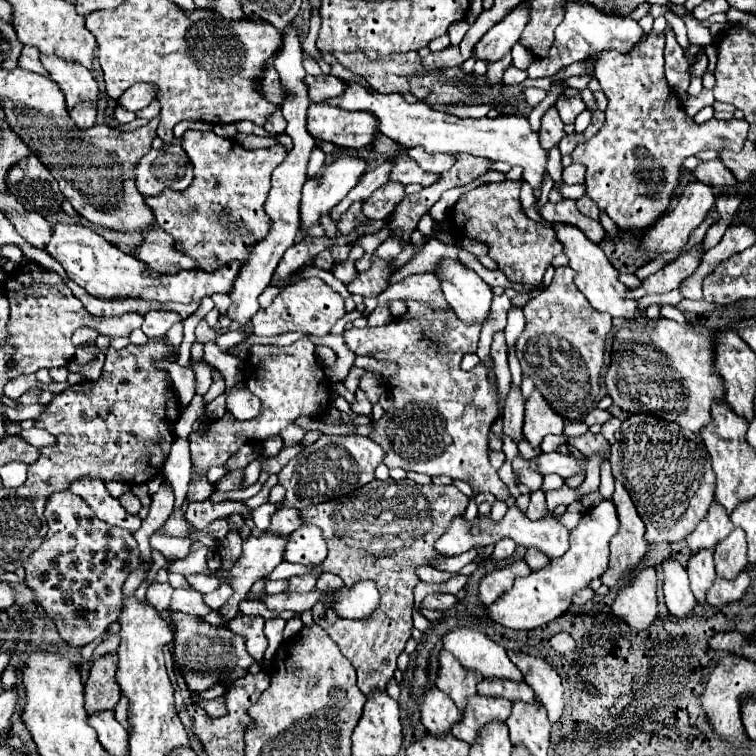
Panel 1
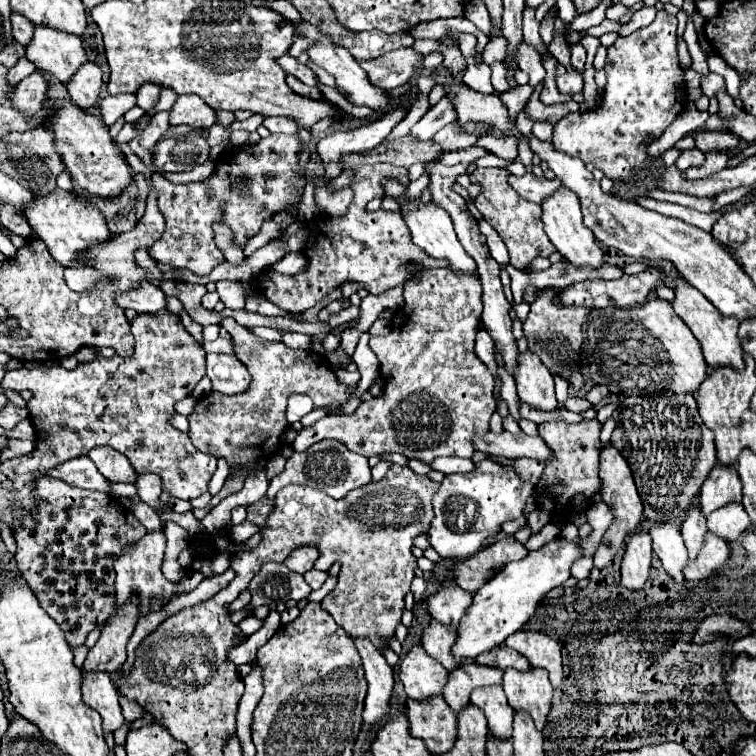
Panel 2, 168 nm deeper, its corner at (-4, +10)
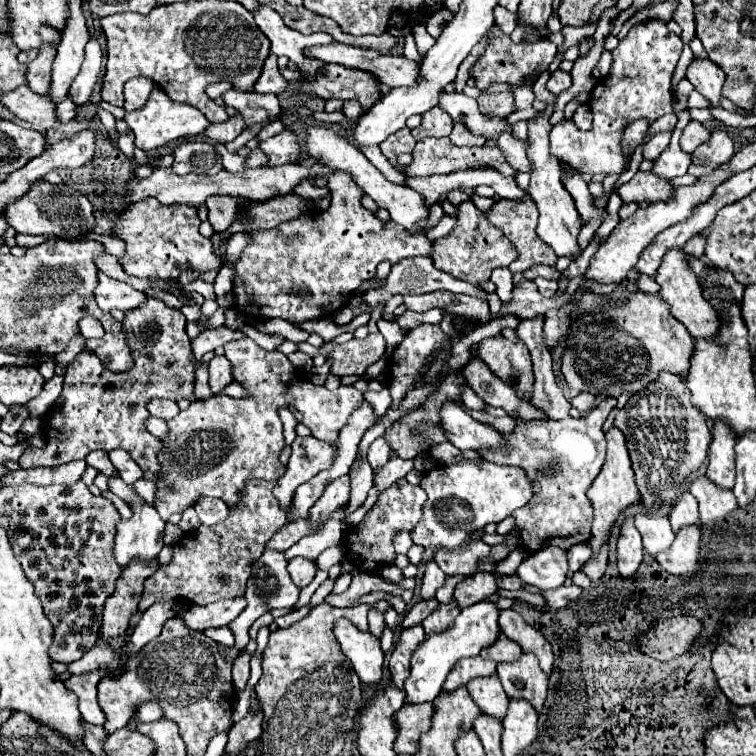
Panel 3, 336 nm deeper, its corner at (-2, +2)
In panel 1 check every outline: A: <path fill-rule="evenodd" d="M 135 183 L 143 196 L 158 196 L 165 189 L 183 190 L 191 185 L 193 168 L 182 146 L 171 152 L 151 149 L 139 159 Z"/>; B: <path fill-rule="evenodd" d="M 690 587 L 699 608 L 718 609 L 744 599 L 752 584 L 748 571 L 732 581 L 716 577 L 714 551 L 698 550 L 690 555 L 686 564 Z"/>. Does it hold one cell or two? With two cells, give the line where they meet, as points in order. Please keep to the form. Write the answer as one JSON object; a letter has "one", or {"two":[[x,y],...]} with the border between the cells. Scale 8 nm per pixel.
{"A":"one","B":{"two":[[716,577],[705,592],[706,601],[711,607]]}}

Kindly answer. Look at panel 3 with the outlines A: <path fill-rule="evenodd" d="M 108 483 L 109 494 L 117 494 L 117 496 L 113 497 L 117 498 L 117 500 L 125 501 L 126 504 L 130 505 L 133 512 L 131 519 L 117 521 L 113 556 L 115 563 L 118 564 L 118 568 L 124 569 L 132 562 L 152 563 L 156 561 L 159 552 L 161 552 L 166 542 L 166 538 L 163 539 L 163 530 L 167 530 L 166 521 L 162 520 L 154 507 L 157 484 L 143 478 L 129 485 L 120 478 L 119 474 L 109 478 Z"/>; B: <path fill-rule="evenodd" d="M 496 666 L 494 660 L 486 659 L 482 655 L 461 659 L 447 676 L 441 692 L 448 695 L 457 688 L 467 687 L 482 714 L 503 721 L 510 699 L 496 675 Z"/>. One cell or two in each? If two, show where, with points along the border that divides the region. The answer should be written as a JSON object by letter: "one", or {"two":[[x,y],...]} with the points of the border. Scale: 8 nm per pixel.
{"A":{"two":[[132,484],[132,487],[153,506]]},"B":{"two":[[495,675],[473,678],[466,686]]}}

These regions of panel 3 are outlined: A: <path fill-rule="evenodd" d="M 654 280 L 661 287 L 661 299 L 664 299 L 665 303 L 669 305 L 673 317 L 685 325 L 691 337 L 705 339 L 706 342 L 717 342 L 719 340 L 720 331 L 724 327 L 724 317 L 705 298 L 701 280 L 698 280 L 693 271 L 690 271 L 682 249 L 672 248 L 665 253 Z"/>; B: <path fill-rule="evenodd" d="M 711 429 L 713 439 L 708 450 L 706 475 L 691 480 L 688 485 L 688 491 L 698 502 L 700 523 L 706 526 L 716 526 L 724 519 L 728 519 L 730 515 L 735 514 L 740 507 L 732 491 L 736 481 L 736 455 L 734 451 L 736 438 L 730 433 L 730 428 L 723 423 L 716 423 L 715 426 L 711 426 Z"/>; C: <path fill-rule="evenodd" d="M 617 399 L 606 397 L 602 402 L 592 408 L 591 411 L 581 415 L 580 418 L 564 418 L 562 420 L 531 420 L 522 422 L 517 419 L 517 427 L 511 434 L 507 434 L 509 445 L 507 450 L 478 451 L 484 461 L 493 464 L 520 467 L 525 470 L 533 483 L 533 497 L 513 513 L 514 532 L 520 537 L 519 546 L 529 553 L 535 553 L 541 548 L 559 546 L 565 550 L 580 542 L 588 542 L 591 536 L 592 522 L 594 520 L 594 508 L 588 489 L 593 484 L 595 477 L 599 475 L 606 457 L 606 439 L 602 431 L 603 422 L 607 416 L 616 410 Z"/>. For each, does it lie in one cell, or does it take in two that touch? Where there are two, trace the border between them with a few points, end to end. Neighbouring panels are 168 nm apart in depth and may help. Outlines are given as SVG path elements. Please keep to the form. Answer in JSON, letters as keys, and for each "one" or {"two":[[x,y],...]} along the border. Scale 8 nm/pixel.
{"A":"one","B":{"two":[[706,474],[706,477],[712,483],[731,490]]},"C":"one"}

